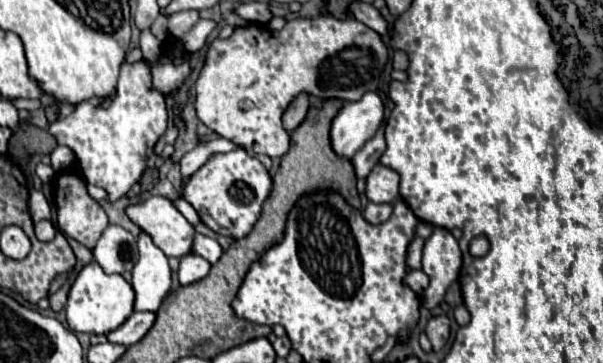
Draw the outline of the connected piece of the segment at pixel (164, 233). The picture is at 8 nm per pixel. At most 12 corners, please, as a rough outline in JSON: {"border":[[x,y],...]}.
{"border":[[167,197],[125,213],[167,257],[189,253],[195,233]]}

